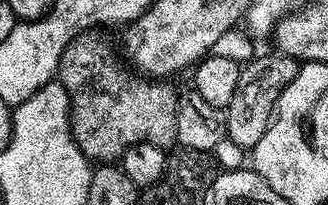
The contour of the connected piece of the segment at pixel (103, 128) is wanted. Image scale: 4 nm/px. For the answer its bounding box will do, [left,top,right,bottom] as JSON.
[57,36,177,164]

